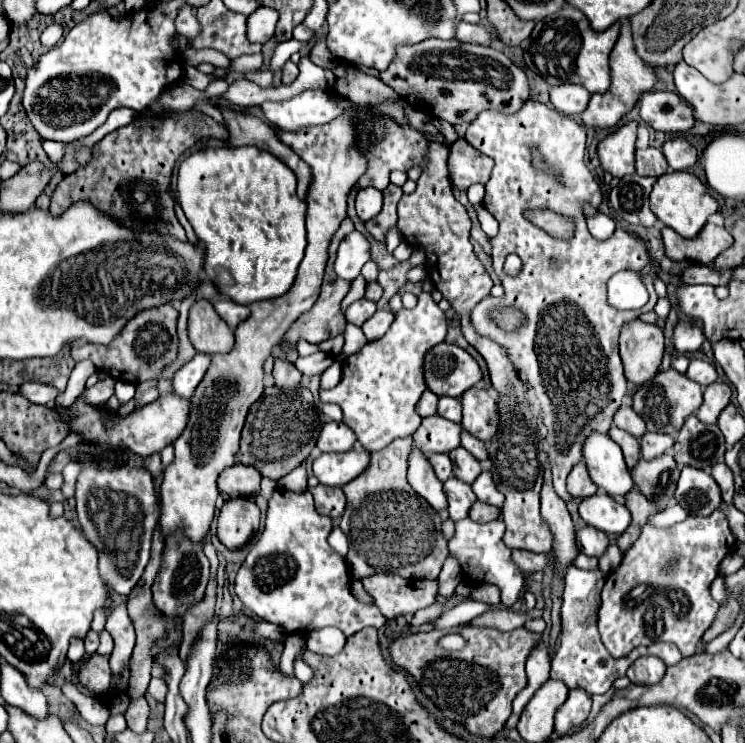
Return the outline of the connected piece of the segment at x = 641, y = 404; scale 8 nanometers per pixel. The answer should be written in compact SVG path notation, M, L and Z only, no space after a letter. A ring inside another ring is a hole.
M673 367L667 371L659 371L647 385L639 387L633 397L633 409L647 423L647 431L667 433L671 437L679 433L685 417L689 417L701 403L703 403L703 387L691 381L687 375L675 371Z

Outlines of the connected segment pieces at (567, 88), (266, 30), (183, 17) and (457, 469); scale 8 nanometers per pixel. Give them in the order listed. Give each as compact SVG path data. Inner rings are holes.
M563 83L563 85L557 85L557 87L551 87L549 89L549 97L551 97L551 103L553 107L559 111L559 113L565 113L565 115L577 115L577 113L583 113L589 99L591 99L591 93L579 85L573 85L573 83Z
M259 7L255 13L247 17L247 37L251 43L267 43L277 25L277 13L269 7Z
M191 7L183 9L183 13L179 13L177 29L179 29L179 35L183 35L189 41L189 45L199 37L201 25L199 25L199 21L197 21L197 17L195 17L195 13L193 13Z
M457 447L457 449L453 449L449 453L449 457L453 461L453 475L457 479L461 479L465 483L473 483L479 477L481 465L479 465L479 461L471 453L467 453L467 449Z

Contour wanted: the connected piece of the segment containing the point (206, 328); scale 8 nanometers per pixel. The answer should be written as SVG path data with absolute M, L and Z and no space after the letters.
M205 299L193 303L187 329L191 343L199 353L227 353L235 345L233 329L215 313L213 305Z

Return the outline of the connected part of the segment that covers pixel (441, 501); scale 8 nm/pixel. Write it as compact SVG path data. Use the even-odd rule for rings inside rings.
M413 447L411 455L409 455L407 481L413 487L413 491L417 491L421 497L425 497L427 503L433 509L441 511L441 509L447 507L447 497L443 493L443 483L433 473L433 467L431 467L429 459L425 457L425 453L417 447Z

